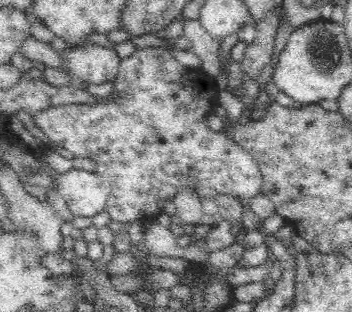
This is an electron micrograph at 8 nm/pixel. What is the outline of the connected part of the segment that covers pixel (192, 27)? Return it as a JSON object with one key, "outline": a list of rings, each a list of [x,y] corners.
{"outline":[[[183,20],[184,37],[191,41],[192,51],[201,59],[200,68],[206,75],[216,77],[220,68],[221,40],[209,35],[199,20]]]}

